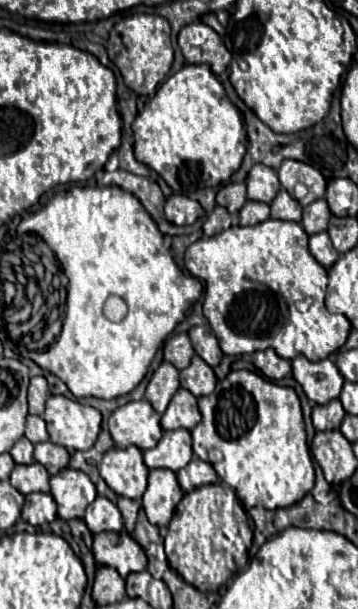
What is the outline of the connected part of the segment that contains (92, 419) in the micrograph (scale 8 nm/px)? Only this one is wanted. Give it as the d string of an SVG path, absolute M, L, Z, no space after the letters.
M50 396L44 420L48 424L50 440L64 446L68 452L76 452L94 446L102 414L96 408L84 406L66 396Z

